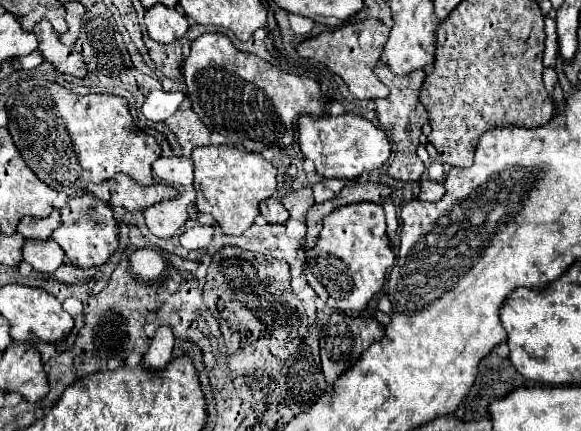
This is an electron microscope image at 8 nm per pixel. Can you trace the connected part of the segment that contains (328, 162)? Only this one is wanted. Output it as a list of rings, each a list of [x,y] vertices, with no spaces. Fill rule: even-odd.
[[[340,114],[326,118],[302,116],[298,120],[298,144],[306,158],[316,166],[316,172],[324,178],[346,178],[354,180],[364,170],[380,168],[390,156],[390,144],[386,134],[370,120],[356,114]]]

